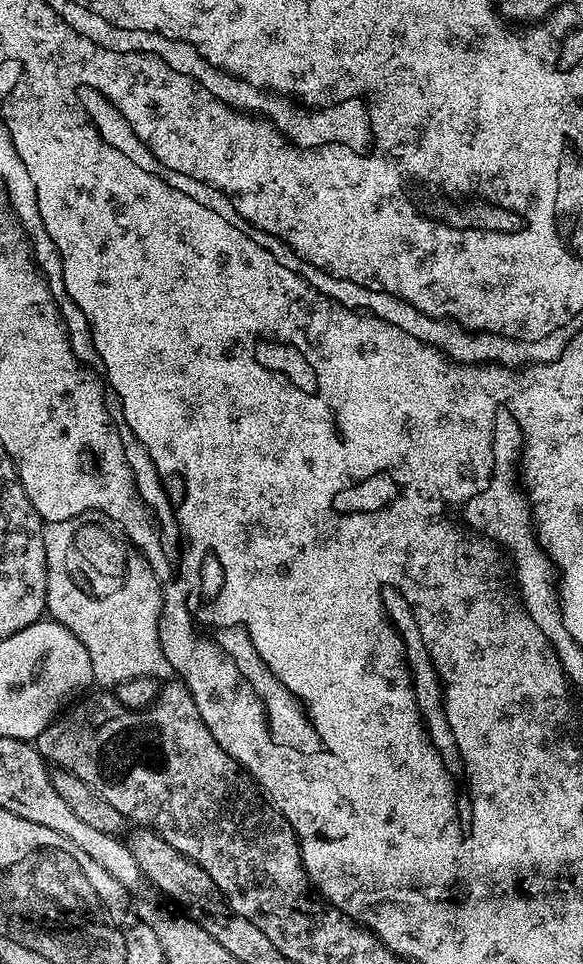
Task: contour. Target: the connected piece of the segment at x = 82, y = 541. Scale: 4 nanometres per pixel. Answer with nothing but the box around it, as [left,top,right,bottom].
[44,512,173,690]

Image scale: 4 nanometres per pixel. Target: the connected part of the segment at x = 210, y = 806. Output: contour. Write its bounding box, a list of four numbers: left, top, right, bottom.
[34,682,310,913]

